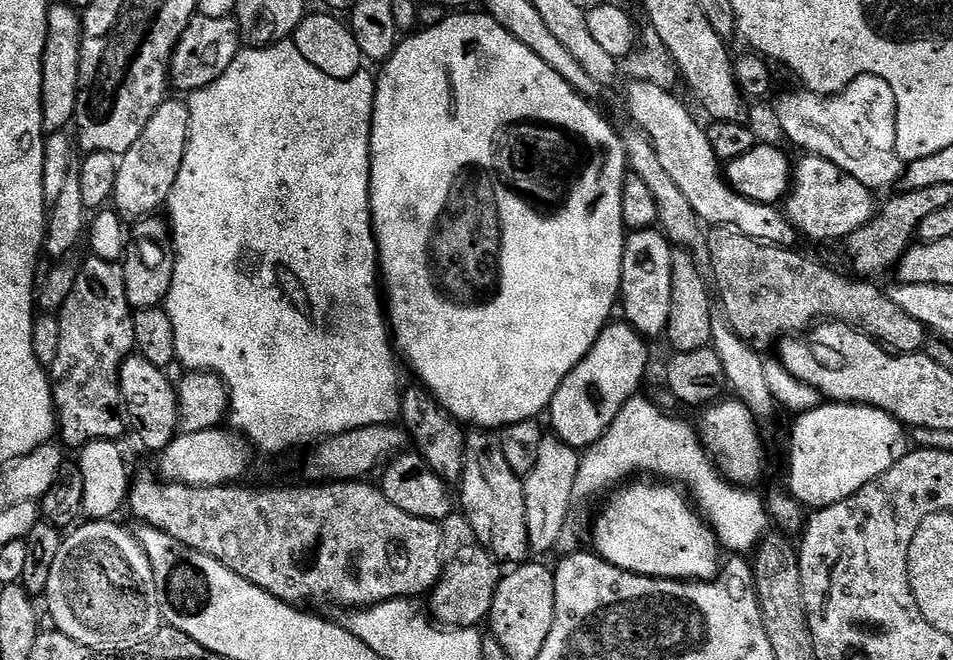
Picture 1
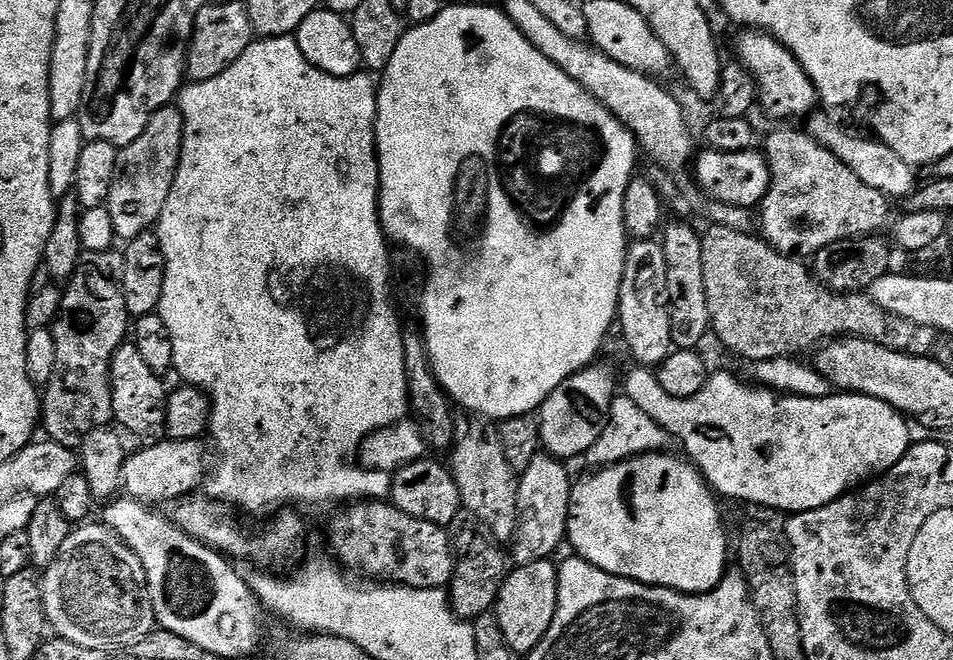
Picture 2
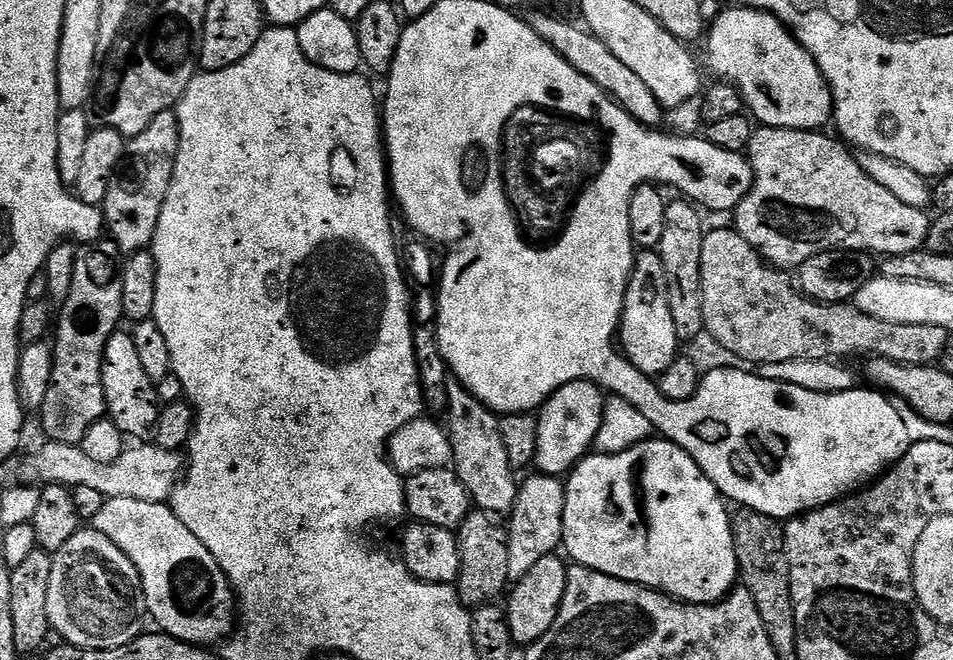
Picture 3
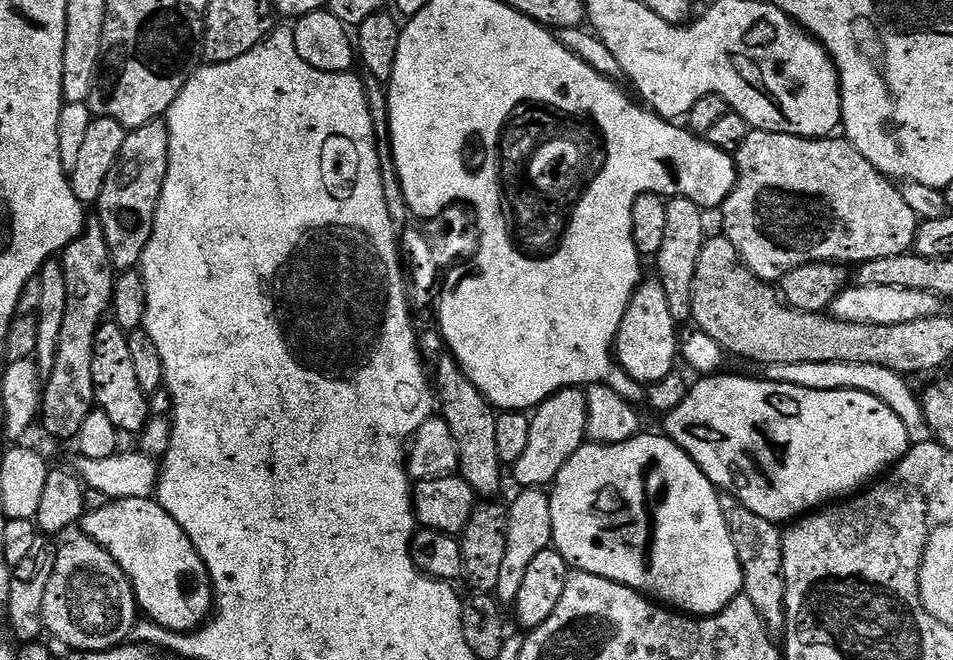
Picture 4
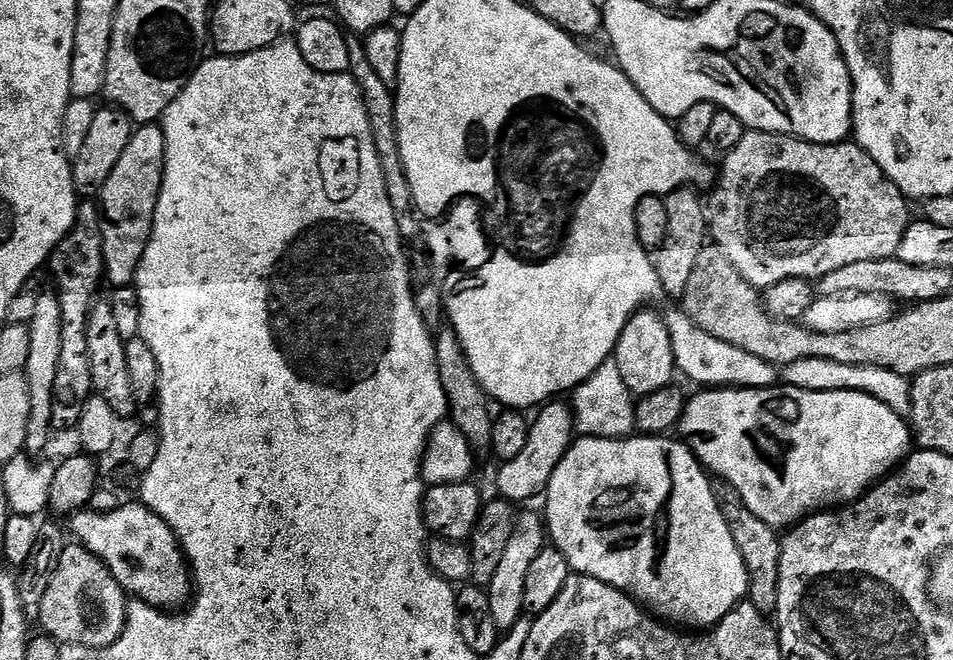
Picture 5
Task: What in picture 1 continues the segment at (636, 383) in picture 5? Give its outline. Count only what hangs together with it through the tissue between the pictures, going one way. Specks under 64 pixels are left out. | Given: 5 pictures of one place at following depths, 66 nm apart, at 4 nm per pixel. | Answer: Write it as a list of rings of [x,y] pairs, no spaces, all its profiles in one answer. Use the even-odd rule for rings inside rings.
[[[647,228],[641,232],[628,232],[622,254],[620,295],[623,319],[645,338],[663,337],[670,322],[670,274],[674,248],[663,231]]]

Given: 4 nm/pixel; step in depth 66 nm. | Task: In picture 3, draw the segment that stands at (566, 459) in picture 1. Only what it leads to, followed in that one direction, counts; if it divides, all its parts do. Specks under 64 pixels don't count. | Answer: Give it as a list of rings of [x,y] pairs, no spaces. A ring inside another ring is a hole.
[[[535,475],[517,487],[516,501],[506,524],[510,554],[506,570],[508,579],[512,582],[530,574],[530,569],[541,558],[553,555],[564,543],[565,481],[555,476]]]

